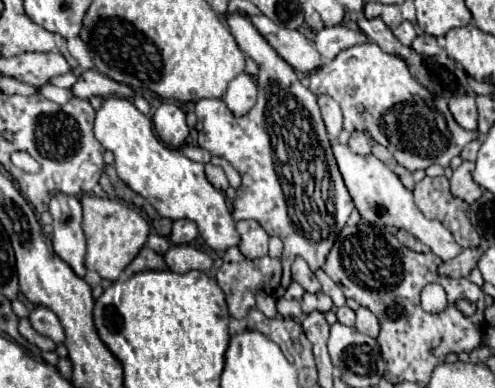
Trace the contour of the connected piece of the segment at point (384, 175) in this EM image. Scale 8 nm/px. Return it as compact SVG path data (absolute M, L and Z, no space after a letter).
M338 143L332 145L332 151L338 161L344 183L346 183L346 187L352 195L352 201L354 201L356 209L360 211L362 219L366 219L372 225L390 225L390 227L408 231L410 235L420 239L424 245L428 245L432 249L432 253L436 253L442 261L448 261L448 259L454 259L456 255L460 255L462 247L454 241L452 233L440 221L430 221L420 213L420 209L414 205L412 191L408 191L402 185L402 181L382 161L378 161L374 155L366 155L366 157L352 155L346 145L338 145Z

